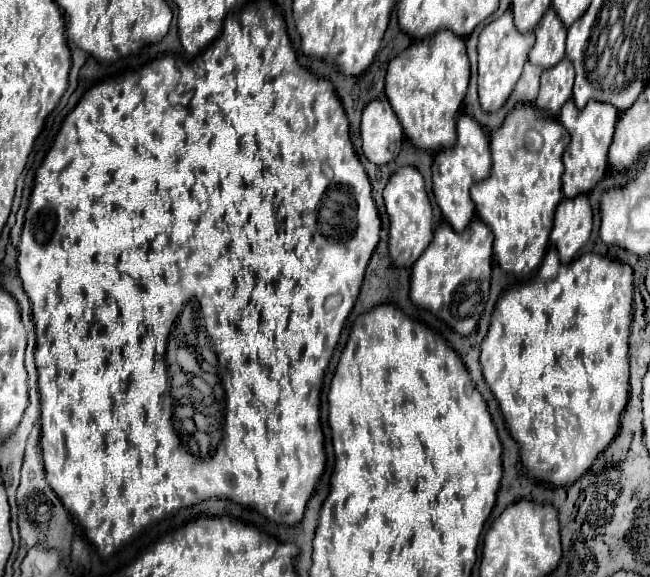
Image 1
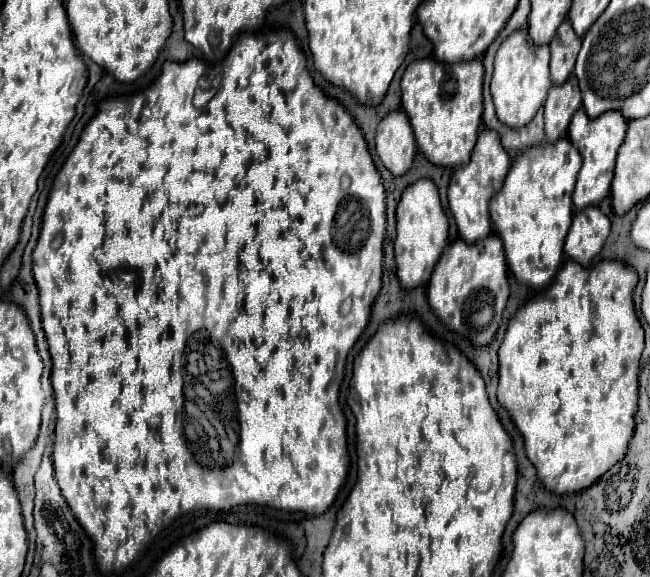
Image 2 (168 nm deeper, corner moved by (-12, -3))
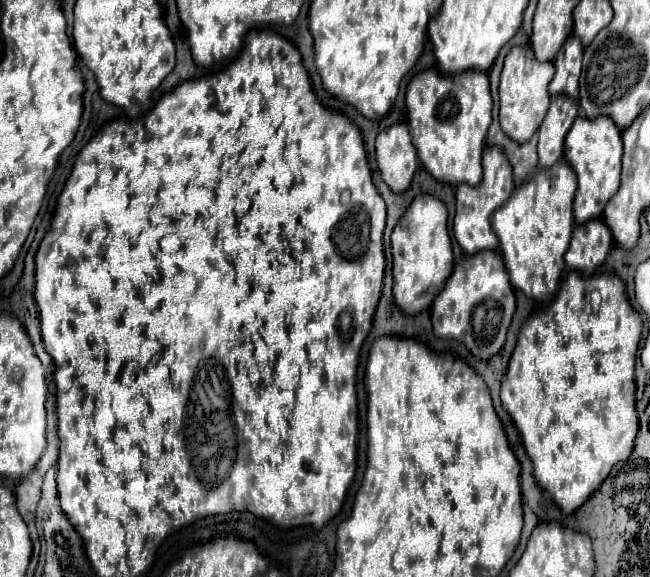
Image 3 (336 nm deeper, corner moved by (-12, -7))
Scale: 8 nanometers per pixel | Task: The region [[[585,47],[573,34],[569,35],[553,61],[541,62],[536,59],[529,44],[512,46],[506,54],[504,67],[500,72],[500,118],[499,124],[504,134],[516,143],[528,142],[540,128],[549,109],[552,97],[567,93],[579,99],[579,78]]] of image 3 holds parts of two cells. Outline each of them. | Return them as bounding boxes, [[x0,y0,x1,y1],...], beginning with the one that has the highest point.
[[549,34,585,100],[498,44,555,142]]

